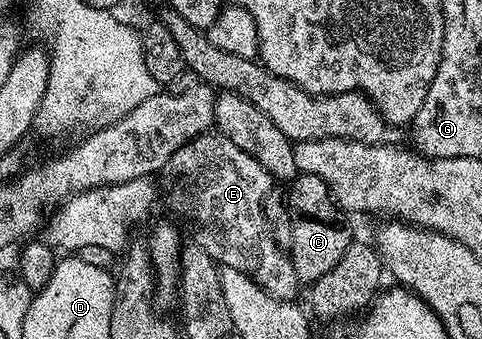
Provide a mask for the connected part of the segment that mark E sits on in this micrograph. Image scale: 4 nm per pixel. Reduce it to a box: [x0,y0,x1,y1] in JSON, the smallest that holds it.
[160,133,300,301]

